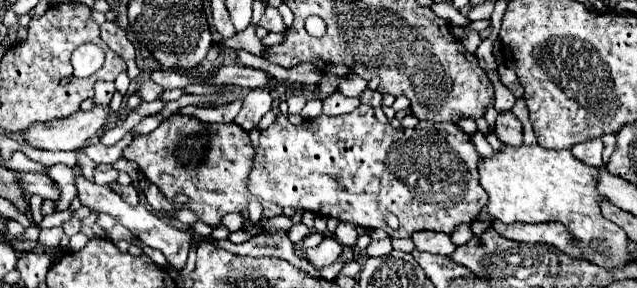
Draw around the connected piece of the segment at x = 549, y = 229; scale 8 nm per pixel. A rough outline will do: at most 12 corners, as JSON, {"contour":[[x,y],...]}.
{"contour":[[499,223],[491,227],[521,243],[547,243],[579,257],[561,223]]}

